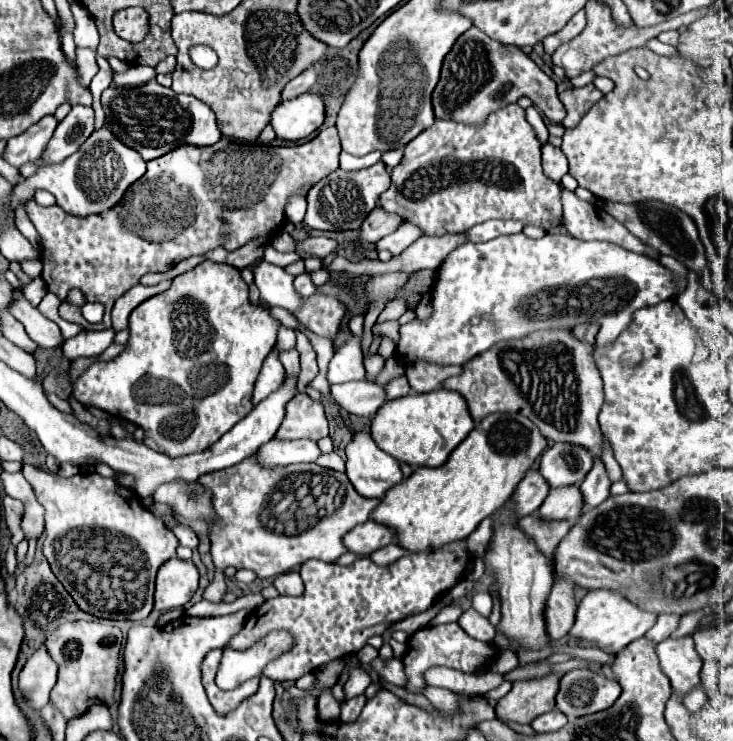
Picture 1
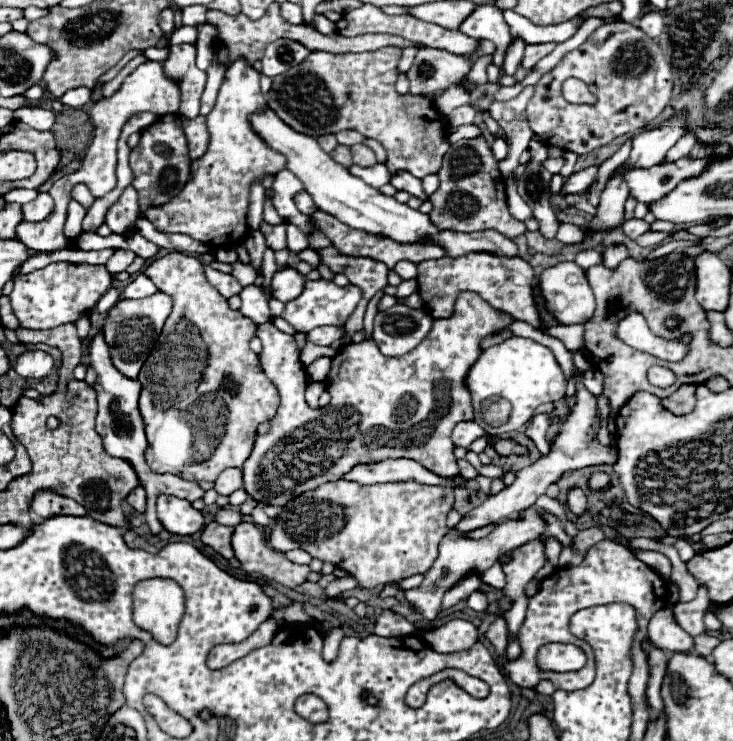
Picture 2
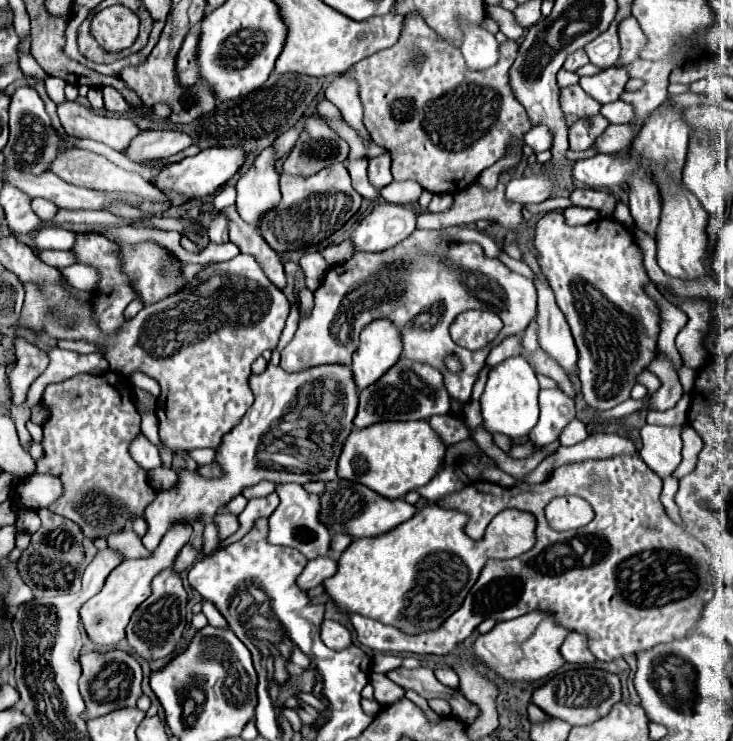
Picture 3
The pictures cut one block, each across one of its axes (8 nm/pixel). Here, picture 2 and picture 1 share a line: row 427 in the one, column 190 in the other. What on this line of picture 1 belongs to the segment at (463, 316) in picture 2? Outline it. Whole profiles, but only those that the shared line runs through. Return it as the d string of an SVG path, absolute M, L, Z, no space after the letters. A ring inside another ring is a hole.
M212 260L200 262L176 276L166 292L136 306L128 324L128 348L110 362L96 360L74 380L72 390L78 402L144 428L144 444L170 458L204 452L252 412L254 382L264 358L276 344L278 320L268 310L250 304L248 286L234 266Z

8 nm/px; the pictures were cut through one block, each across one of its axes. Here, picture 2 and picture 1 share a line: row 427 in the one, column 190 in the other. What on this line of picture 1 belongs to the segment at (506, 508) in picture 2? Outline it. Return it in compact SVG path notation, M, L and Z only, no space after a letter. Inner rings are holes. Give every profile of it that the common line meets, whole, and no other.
M170 558L156 576L154 610L182 608L198 588L198 570L192 562Z

